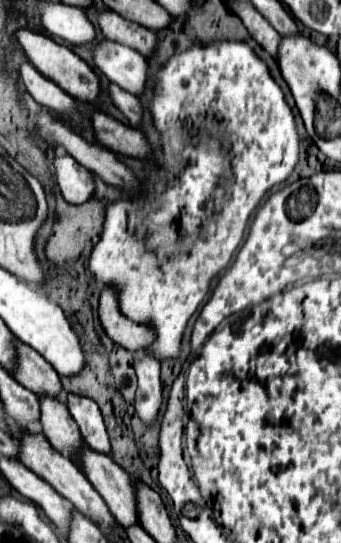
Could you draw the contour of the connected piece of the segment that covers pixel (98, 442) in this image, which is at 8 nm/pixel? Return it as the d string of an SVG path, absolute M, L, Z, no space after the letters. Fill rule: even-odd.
M67 396L67 408L73 420L79 424L87 446L95 452L103 452L111 456L111 444L109 444L109 436L107 436L99 406L93 400L87 400L81 396Z

